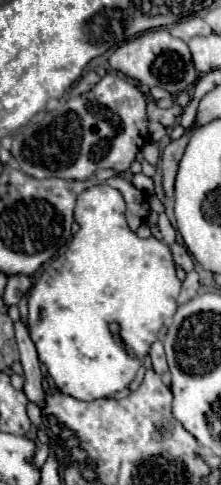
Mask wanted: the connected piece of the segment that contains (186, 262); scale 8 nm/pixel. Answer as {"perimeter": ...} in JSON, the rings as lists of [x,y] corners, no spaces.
{"perimeter":[[[172,244],[170,250],[172,250],[172,256],[174,256],[174,262],[176,262],[184,272],[194,270],[194,262],[192,262],[192,258],[190,258],[190,254],[188,254],[188,250],[186,250],[184,246]]]}

